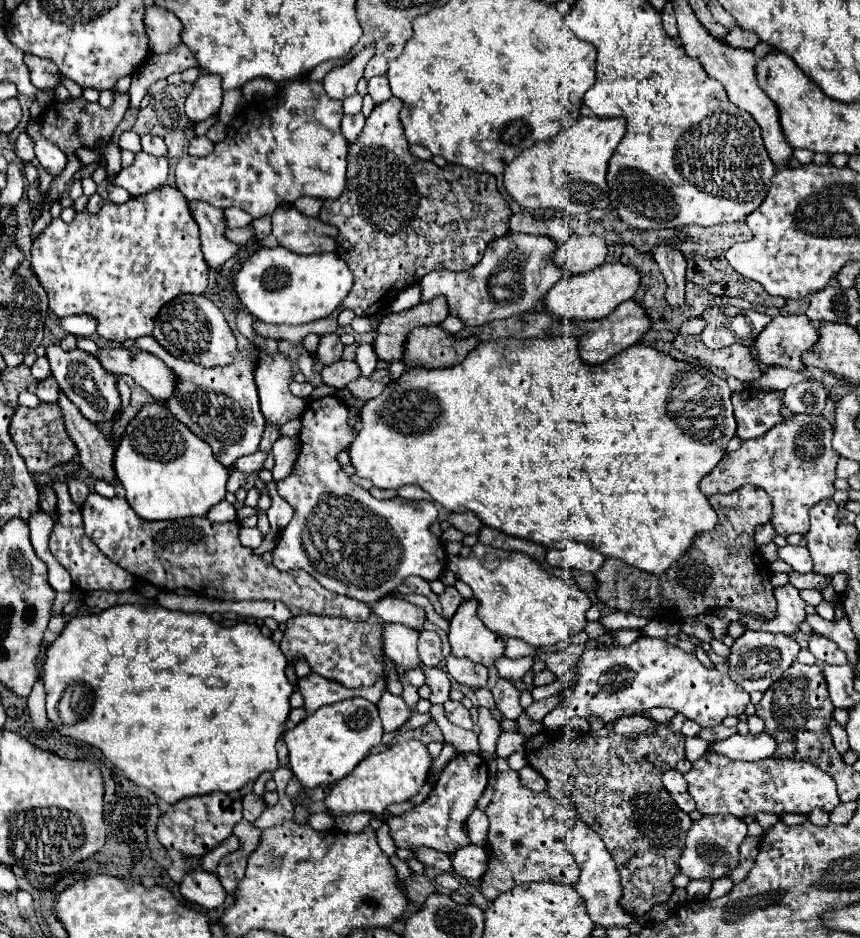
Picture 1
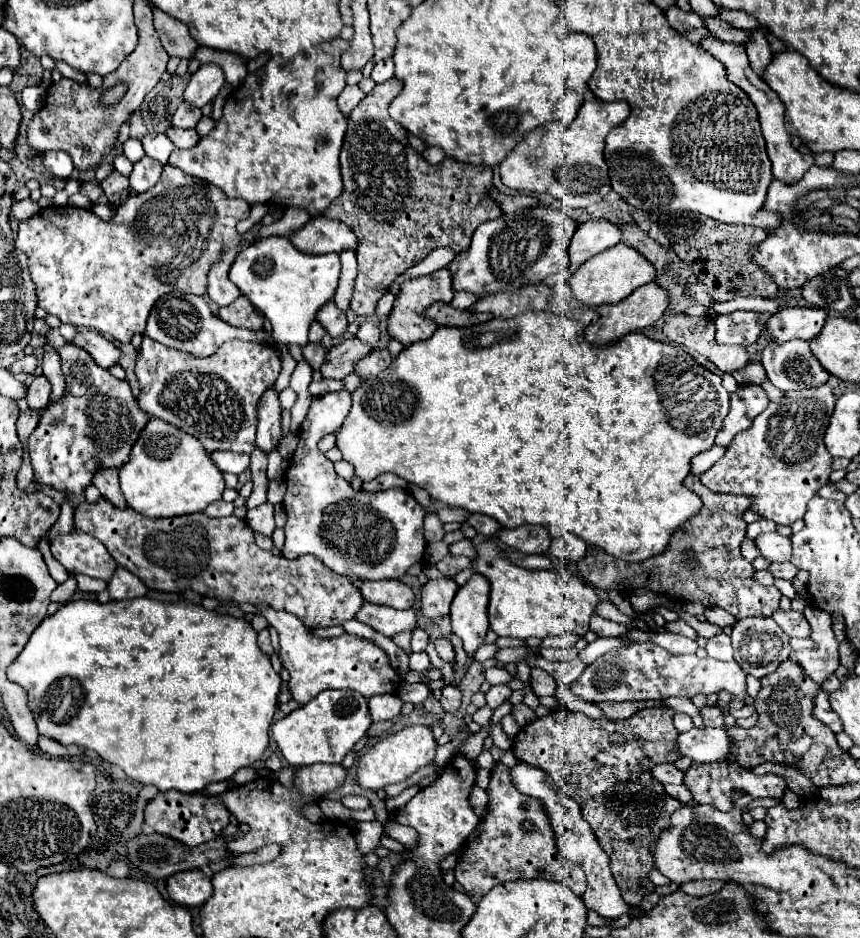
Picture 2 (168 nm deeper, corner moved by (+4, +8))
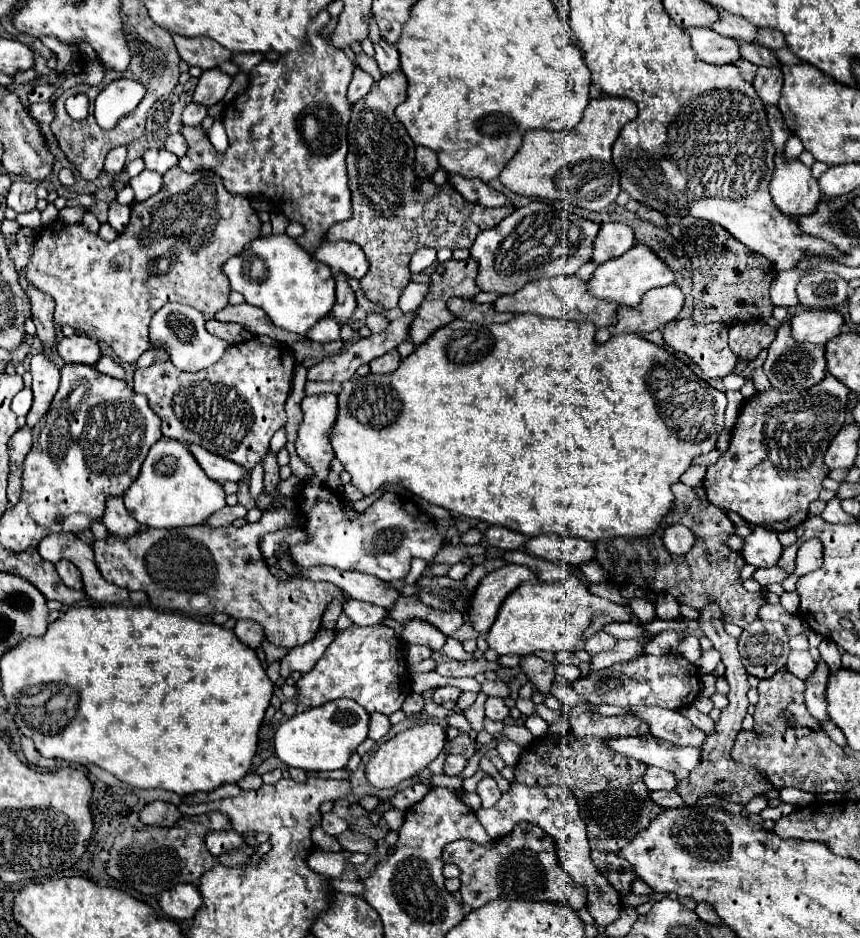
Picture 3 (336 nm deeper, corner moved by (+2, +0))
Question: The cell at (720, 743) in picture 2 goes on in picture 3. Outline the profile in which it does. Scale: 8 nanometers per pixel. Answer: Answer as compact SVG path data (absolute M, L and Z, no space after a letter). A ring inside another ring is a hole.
M628 735L628 737L612 737L606 739L604 745L612 749L614 753L620 753L624 757L632 757L636 761L642 761L644 765L660 767L664 771L674 773L676 769L692 771L700 763L700 747L676 747L668 741L660 741L646 735Z

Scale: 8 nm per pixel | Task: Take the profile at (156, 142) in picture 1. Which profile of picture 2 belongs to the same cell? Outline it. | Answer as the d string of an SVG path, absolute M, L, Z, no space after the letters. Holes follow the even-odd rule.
M146 133L142 137L142 145L146 155L160 161L162 165L168 163L170 153L174 151L174 143L170 143L170 139L164 133Z

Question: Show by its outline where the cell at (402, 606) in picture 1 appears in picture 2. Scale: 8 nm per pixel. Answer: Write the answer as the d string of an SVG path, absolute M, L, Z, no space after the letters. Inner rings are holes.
M398 579L390 581L362 581L360 593L368 603L388 605L394 609L414 607L414 593L408 585Z

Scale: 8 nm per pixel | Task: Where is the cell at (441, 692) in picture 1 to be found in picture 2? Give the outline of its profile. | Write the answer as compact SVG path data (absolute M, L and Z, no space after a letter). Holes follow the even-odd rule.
M402 683L398 687L398 695L402 701L412 701L412 703L422 703L428 695L430 695L430 689L422 683Z

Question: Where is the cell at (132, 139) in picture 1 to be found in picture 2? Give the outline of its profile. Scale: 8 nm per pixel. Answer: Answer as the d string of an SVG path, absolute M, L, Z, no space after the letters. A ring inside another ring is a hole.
M130 137L130 139L124 143L124 155L126 155L132 163L136 163L138 159L142 159L142 157L144 157L144 149L142 149L140 139Z

